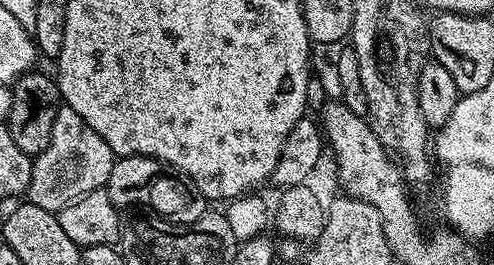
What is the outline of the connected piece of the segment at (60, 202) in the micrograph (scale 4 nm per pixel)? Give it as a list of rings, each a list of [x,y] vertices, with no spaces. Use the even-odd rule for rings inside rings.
[[[61,105],[58,116],[54,116],[50,144],[41,154],[32,158],[27,201],[34,203],[38,208],[46,208],[46,212],[59,215],[62,208],[70,208],[70,204],[82,200],[82,196],[87,196],[88,193],[95,190],[105,189],[110,180],[113,161],[114,155],[110,144],[106,144],[106,140],[102,140],[102,136],[98,136],[98,132],[94,132],[94,128],[90,128],[90,124],[86,124],[86,120],[82,120],[82,116],[78,116],[78,112],[74,112],[74,108]]]

